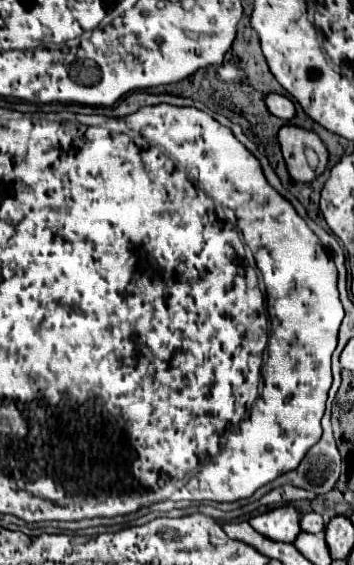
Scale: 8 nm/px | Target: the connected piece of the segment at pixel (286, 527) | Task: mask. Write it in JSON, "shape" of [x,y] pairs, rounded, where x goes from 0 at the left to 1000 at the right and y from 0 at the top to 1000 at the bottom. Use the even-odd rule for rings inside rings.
{"shape":[[[797,894],[797,897],[763,901],[729,915],[712,915],[706,929],[723,940],[734,940],[740,947],[751,947],[774,958],[802,958],[802,961],[831,961],[831,954],[853,940],[847,908],[825,894]]]}

